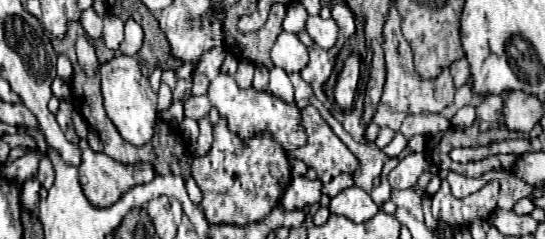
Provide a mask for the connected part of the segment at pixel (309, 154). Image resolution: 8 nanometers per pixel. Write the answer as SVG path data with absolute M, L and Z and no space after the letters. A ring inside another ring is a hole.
M307 106L303 110L303 126L307 130L309 142L301 150L289 152L289 158L303 160L317 172L323 184L327 184L329 178L335 178L343 172L355 172L359 168L359 160L335 136L315 106Z

